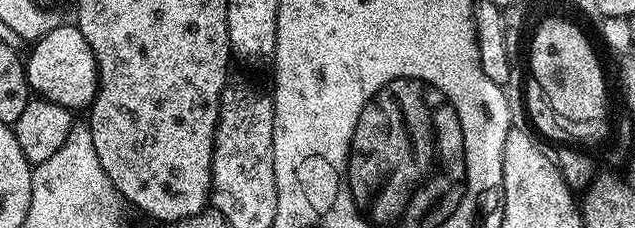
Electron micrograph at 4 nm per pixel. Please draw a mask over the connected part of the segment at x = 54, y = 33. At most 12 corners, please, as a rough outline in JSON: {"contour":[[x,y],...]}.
{"contour":[[76,23],[32,45],[25,77],[70,110],[97,96],[97,59]]}

